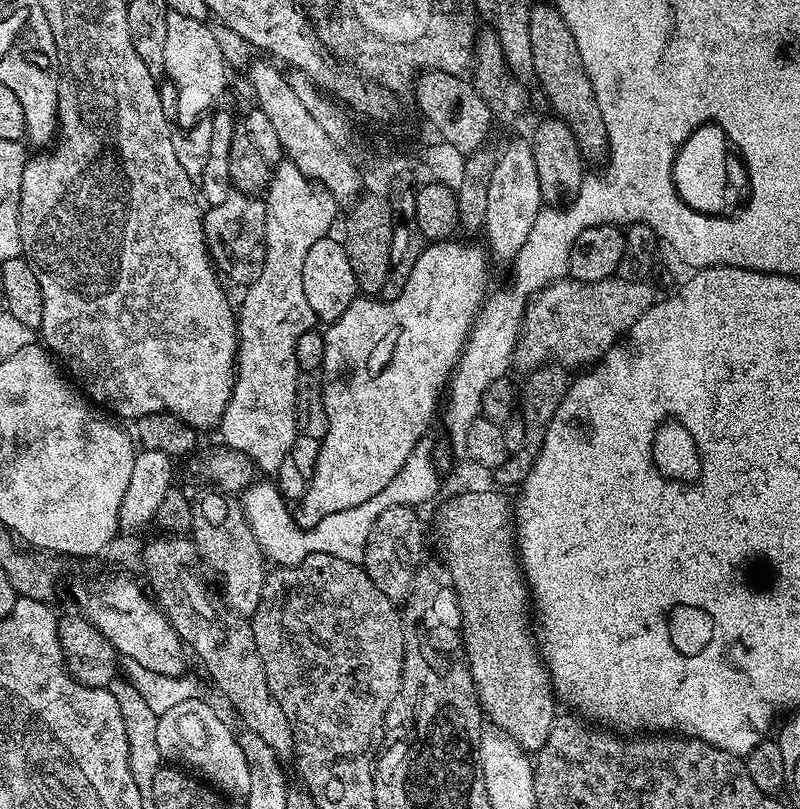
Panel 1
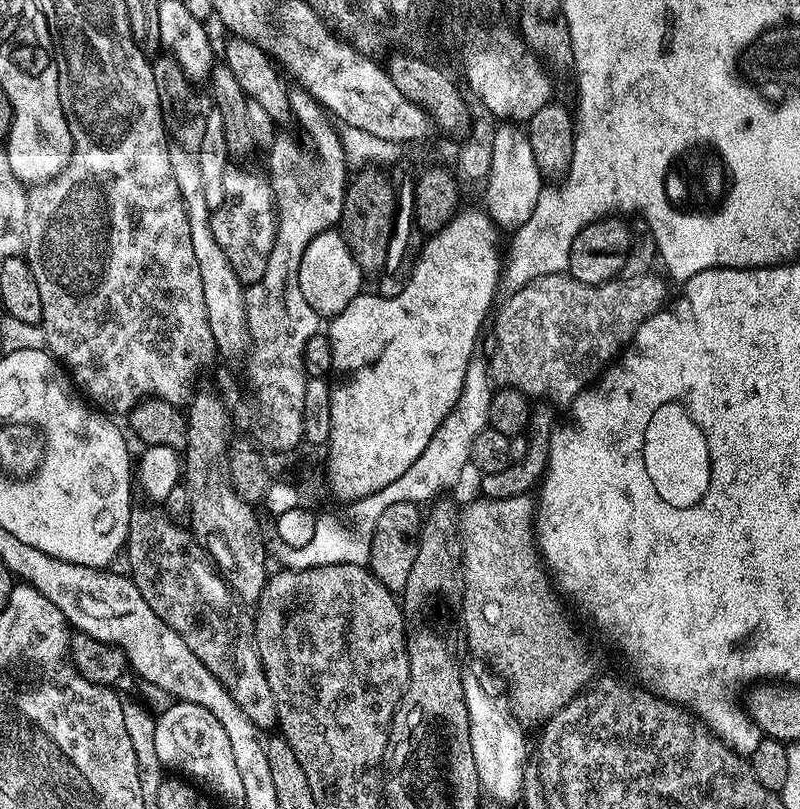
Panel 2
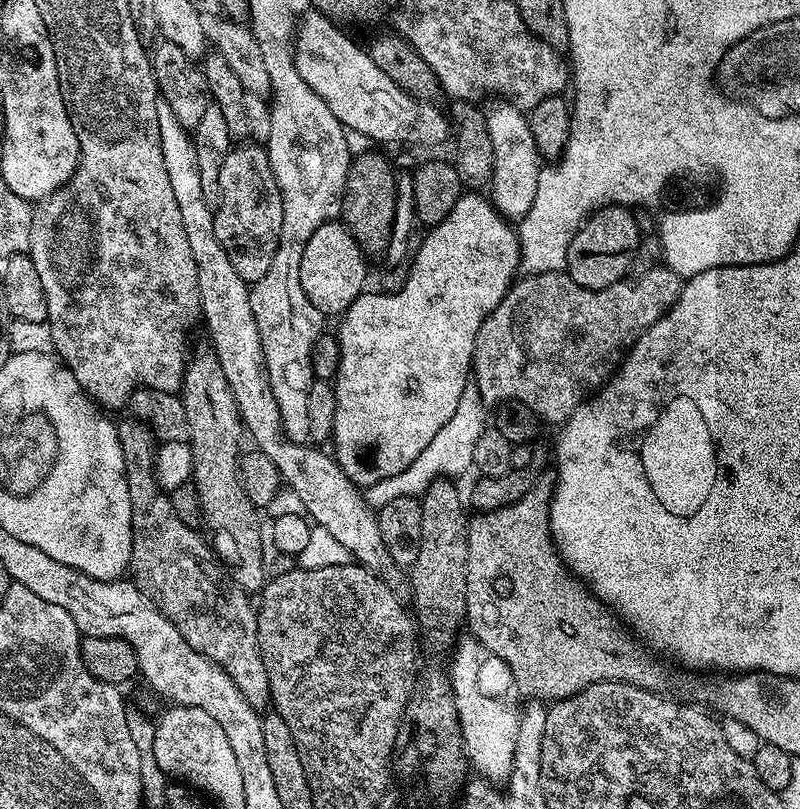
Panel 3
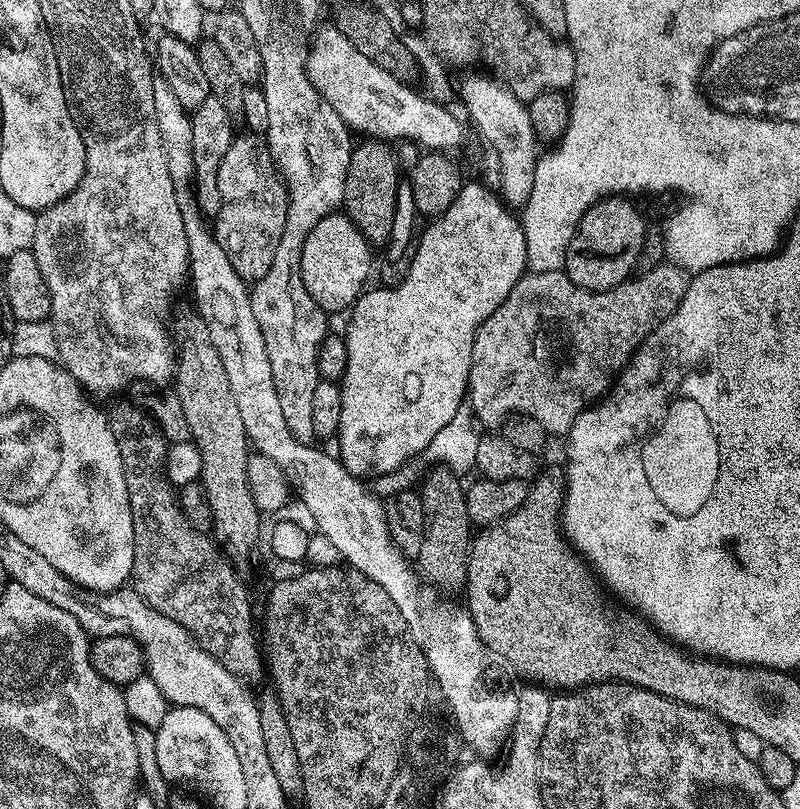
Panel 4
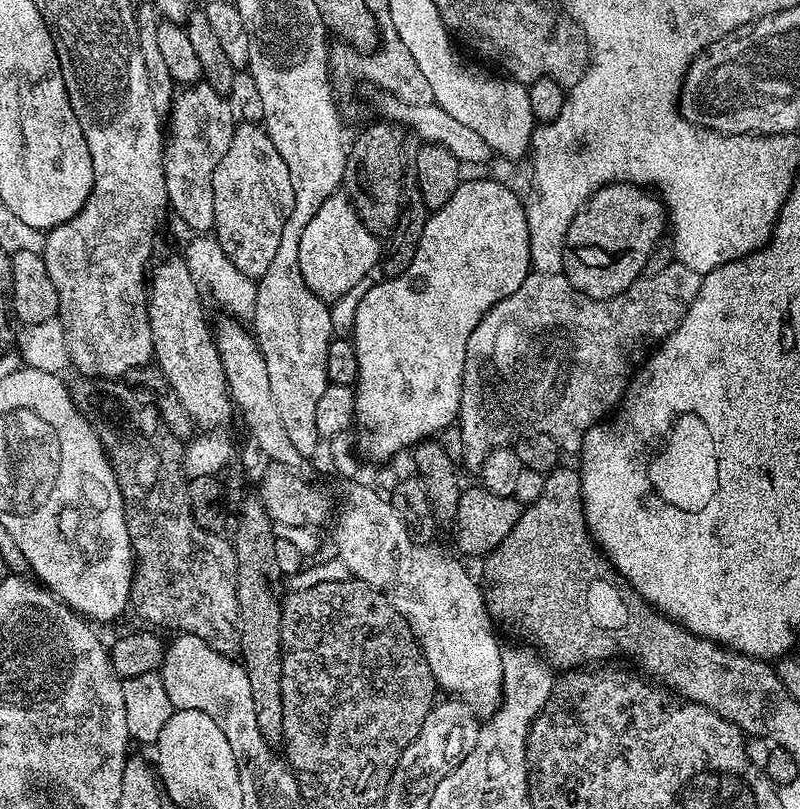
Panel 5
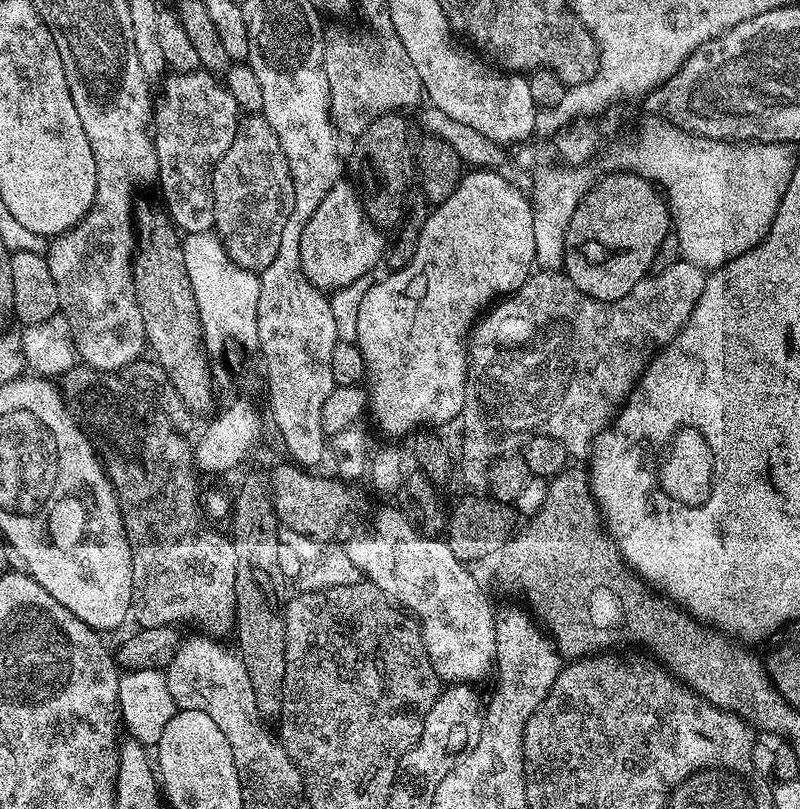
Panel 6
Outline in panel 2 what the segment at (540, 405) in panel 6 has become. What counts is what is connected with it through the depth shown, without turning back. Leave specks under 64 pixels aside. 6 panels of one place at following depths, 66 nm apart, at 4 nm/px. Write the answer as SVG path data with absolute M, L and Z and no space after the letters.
M555 272L549 276L539 276L534 282L530 282L526 286L522 286L522 290L511 293L507 297L508 300L504 306L495 313L496 316L496 364L494 360L494 368L500 371L500 376L505 385L510 388L516 388L519 392L524 392L529 398L538 398L542 392L551 401L557 402L561 400L564 406L571 405L572 400L589 387L603 373L604 369L611 365L612 361L627 348L628 344L634 338L634 334L638 330L638 326L642 326L642 322L650 319L655 312L659 312L665 307L666 301L669 299L668 288L664 285L665 277L663 275L654 276L655 274L647 274L642 277L634 278L632 281L626 281L621 278L607 280L605 284L587 284L586 282L578 282L573 276L562 272Z

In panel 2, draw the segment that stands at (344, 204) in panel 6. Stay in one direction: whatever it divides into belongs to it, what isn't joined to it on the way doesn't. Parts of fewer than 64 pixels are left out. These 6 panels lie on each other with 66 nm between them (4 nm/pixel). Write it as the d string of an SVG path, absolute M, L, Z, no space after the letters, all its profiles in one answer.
M329 230L318 234L306 246L306 254L302 254L302 262L298 266L298 286L302 286L302 298L321 318L331 318L342 314L354 298L361 295L360 288L366 280L365 273L360 271L358 262L354 262L354 254L350 254L350 246L346 246L344 237L339 231Z

